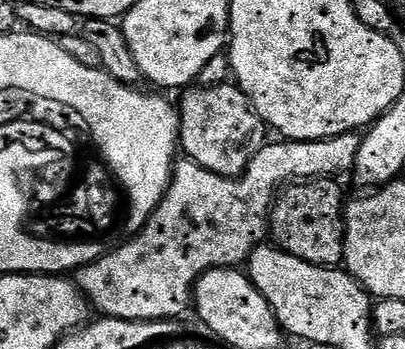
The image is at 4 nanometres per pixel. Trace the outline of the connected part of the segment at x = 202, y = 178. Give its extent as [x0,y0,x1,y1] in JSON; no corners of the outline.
[75,133,362,319]

